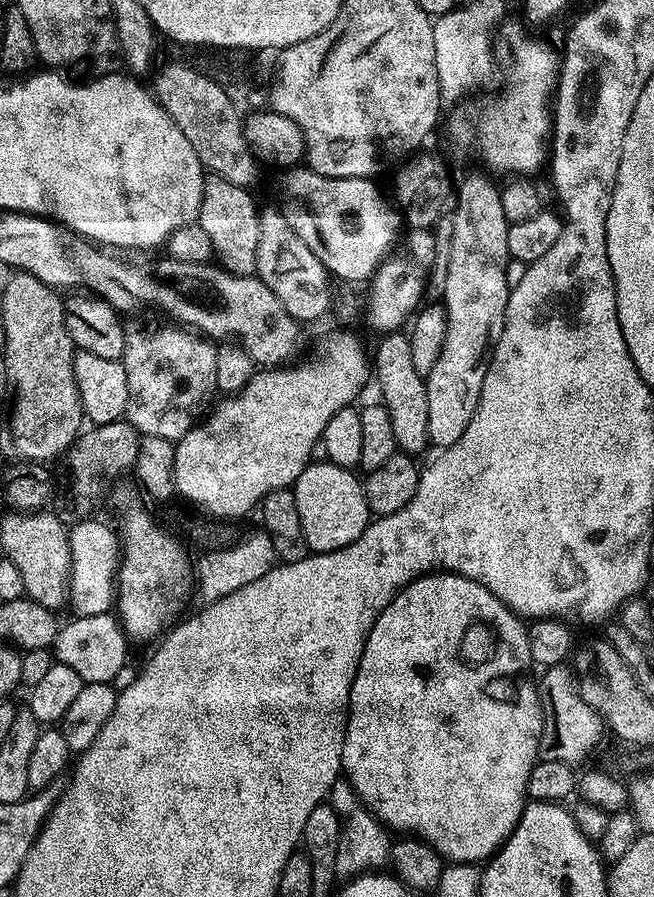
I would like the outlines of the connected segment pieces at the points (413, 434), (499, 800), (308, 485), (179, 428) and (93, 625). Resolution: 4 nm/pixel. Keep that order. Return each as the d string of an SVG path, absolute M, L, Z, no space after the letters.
M397 330L381 335L380 345L374 356L374 380L380 383L380 396L384 409L390 414L394 425L394 438L397 449L404 454L417 454L429 447L428 423L430 414L426 407L425 377L418 374L410 355L410 342L403 331Z
M433 570L412 580L393 596L368 632L364 653L350 686L348 725L340 763L343 775L381 824L392 830L397 828L400 831L397 833L411 834L425 840L430 846L434 846L436 853L443 856L445 861L454 864L484 862L495 853L520 821L526 807L527 780L540 754L542 706L537 685L528 681L528 668L532 667L525 621L510 611L501 600L494 598L494 594L486 590L486 586L456 572Z
M309 463L297 478L294 491L298 502L298 518L302 518L302 534L313 553L337 552L350 546L366 530L370 513L361 477L353 469L337 464Z
M172 326L167 327L161 332L140 332L137 336L129 335L122 363L126 370L126 386L128 387L126 413L128 423L136 427L141 437L153 436L156 439L168 439L175 442L181 440L192 429L217 399L217 349L207 339L199 338L184 330L177 330Z
M113 613L79 616L59 629L52 647L55 661L70 666L87 684L113 683L128 659L128 636Z

